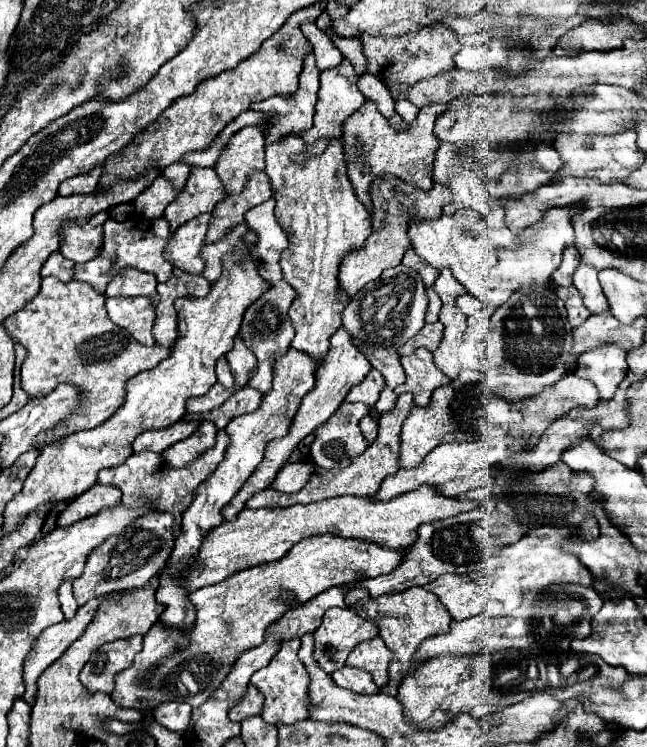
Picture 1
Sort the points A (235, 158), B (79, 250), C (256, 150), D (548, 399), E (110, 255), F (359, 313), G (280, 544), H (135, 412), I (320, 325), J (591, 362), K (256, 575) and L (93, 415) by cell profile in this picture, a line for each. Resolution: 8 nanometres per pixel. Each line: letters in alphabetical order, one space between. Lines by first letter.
A C
B
D
E
F
G
H
I
J
K
L

